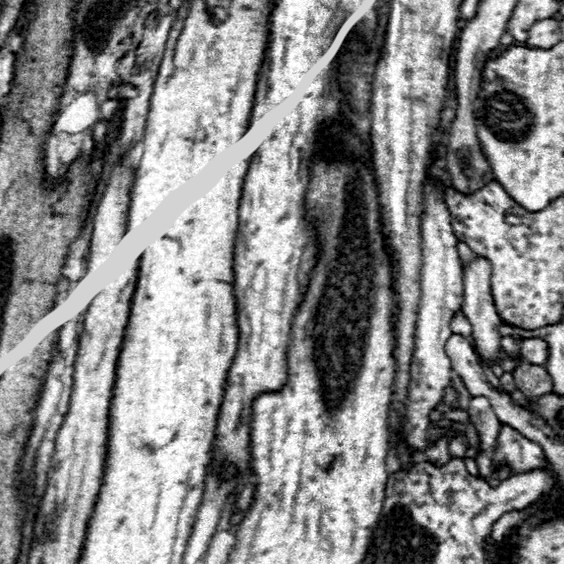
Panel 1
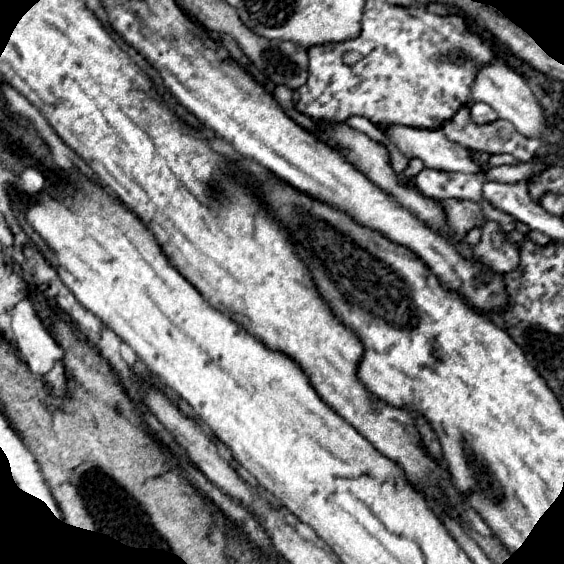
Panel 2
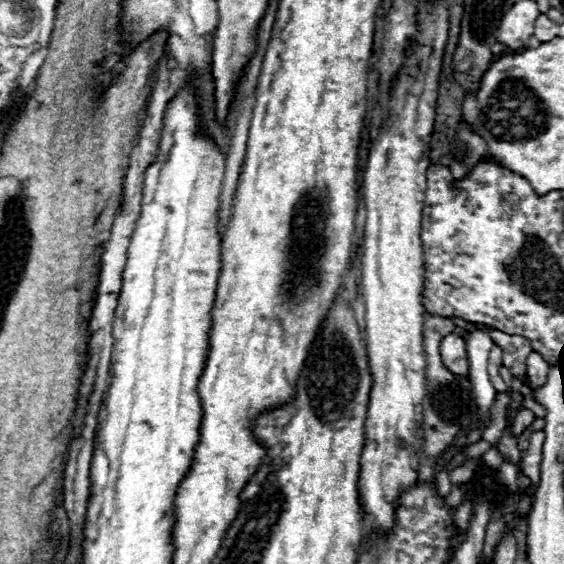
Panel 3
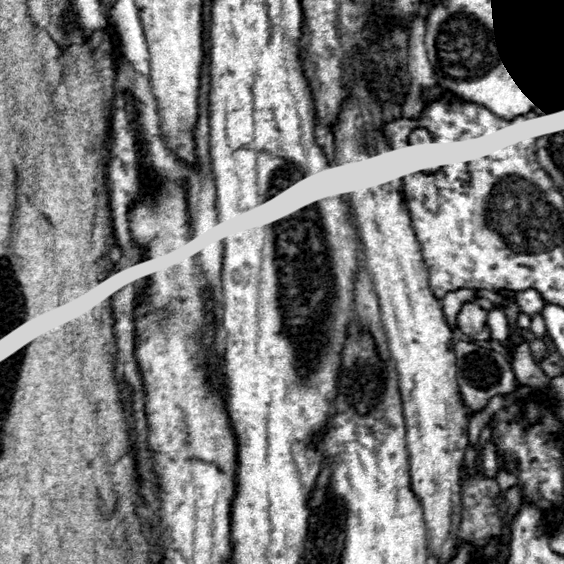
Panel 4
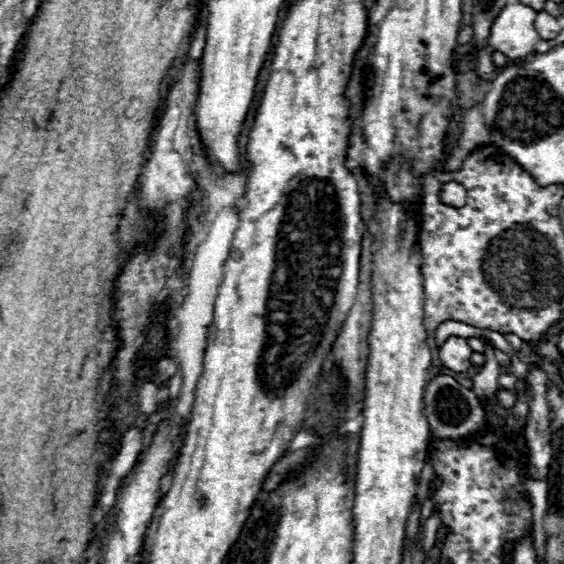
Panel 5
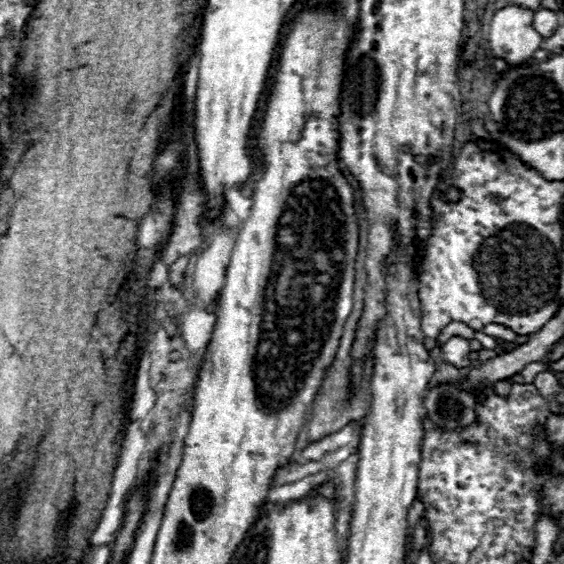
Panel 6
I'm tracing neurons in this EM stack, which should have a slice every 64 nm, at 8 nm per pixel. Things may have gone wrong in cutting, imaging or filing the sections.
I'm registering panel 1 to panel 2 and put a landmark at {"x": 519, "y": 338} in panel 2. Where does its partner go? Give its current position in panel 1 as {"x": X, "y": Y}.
{"x": 384, "y": 518}

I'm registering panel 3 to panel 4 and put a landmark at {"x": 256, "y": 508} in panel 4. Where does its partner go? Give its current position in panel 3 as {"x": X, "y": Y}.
{"x": 198, "y": 484}

